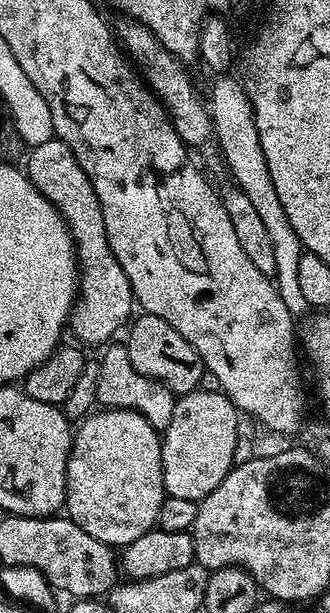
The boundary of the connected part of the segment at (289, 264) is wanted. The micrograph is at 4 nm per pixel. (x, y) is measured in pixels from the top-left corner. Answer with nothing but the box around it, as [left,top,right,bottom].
[207,75,310,318]

